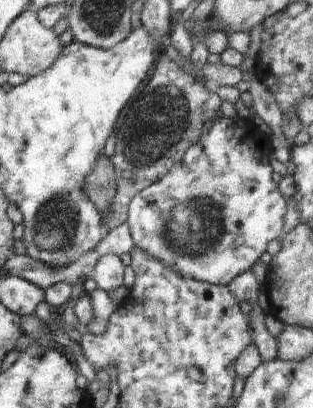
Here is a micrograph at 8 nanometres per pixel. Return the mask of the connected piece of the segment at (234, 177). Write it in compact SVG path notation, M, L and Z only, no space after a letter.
M222 116L220 119L214 121L214 125L212 125L210 131L205 135L201 135L198 141L190 149L187 149L186 153L183 153L182 161L174 164L166 172L166 175L162 176L162 179L145 187L129 201L126 223L128 224L135 247L144 251L147 256L152 256L164 262L169 268L172 268L182 276L188 276L195 280L211 284L227 286L237 275L250 270L252 265L260 260L262 253L266 251L268 242L276 239L276 237L281 237L284 214L287 208L287 198L280 193L278 184L275 184L274 179L272 179L274 173L272 166L270 166L270 160L272 158L271 149L270 132L264 129L258 121L240 118L238 116L233 119Z

